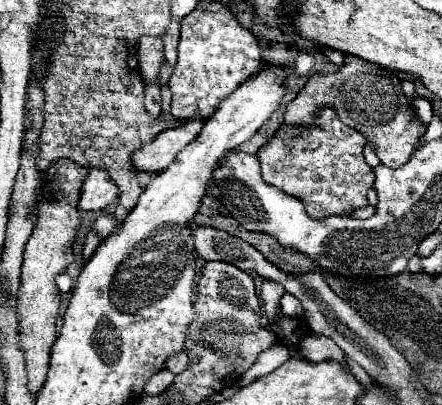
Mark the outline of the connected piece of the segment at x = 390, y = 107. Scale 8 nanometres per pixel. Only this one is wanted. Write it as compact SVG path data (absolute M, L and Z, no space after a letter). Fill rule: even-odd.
M345 56L343 70L335 74L313 74L295 100L287 104L283 124L291 128L313 126L317 114L327 106L333 108L347 126L359 130L379 160L391 168L399 168L411 158L413 144L417 144L417 136L421 136L421 128L425 128L413 116L407 96L401 92L401 72L365 62L357 56ZM359 92L367 92L367 102Z

